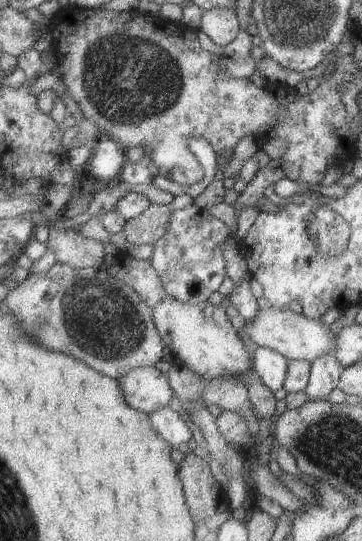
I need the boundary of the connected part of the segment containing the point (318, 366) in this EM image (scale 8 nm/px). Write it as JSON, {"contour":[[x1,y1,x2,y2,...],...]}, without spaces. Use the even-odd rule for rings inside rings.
{"contour":[[325,353,312,361,310,380,304,389,307,397,312,400,325,400,325,397,338,387,344,367,334,353]]}

